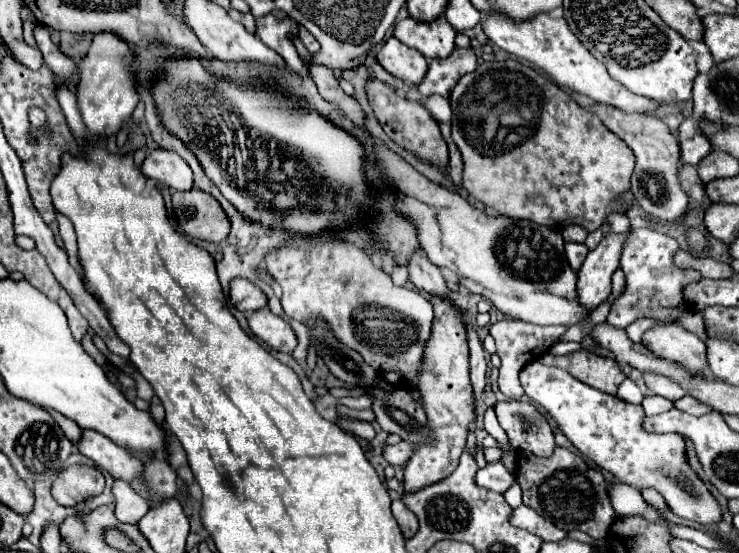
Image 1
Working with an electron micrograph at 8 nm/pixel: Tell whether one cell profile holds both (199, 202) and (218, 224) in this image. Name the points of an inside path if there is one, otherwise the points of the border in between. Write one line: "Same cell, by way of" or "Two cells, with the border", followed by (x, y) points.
Same cell, by way of (209, 215)

